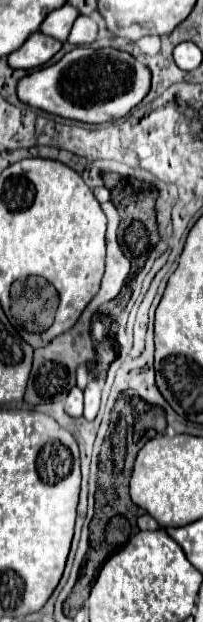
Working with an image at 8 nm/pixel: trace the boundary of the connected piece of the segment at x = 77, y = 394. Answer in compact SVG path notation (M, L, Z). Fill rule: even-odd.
M79 387L68 391L65 413L71 415L71 417L81 417L83 415L83 391Z

